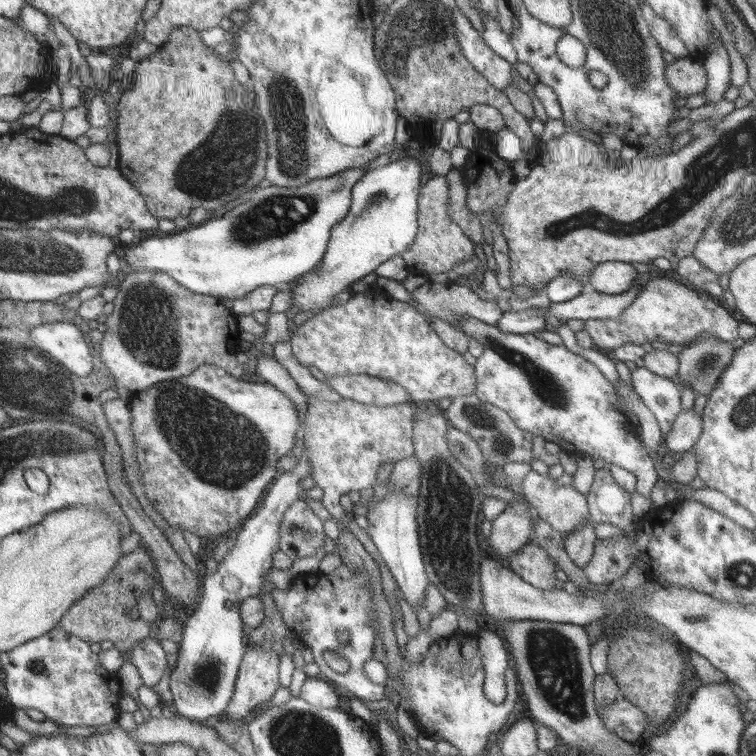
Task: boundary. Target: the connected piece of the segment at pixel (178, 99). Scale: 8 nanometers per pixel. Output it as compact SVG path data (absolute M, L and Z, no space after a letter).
M171 28L169 40L157 52L137 62L131 80L131 88L121 90L121 98L117 100L117 170L141 192L149 212L157 220L187 216L179 212L185 206L217 210L263 180L267 144L263 120L253 104L255 94L235 78L229 62L217 56L213 48L203 46L199 30Z

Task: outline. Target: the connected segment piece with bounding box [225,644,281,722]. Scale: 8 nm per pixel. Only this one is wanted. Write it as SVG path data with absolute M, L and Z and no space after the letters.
M259 644L251 646L243 654L243 666L239 666L239 680L235 682L233 698L227 706L227 720L247 722L249 714L263 702L267 702L279 688L277 682L277 654L261 652Z

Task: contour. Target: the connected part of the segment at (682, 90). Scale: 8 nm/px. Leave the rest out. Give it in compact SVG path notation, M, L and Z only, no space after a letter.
M681 58L665 66L665 80L677 96L687 98L705 92L707 72L701 62L695 62L693 58Z

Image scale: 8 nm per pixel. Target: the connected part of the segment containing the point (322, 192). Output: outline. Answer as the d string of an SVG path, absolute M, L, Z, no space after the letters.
M381 154L367 168L349 168L331 178L315 178L305 186L257 188L253 194L255 198L245 204L239 204L237 208L225 214L217 214L219 218L215 218L213 214L203 224L191 224L183 230L157 234L151 238L145 236L137 246L123 246L119 250L123 272L163 272L195 294L215 296L223 300L241 300L245 294L251 294L251 290L259 286L287 288L289 282L301 278L303 274L311 272L319 262L323 262L323 254L327 254L327 242L331 238L333 226L337 226L337 222L341 222L351 208L353 186L363 178L365 172L375 170L379 166L387 166L391 160L393 156Z

